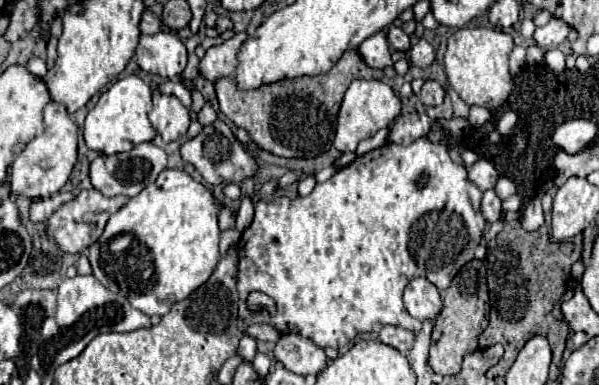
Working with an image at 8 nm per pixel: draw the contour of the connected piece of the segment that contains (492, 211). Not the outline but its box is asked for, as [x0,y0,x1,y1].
[480,190,502,224]

